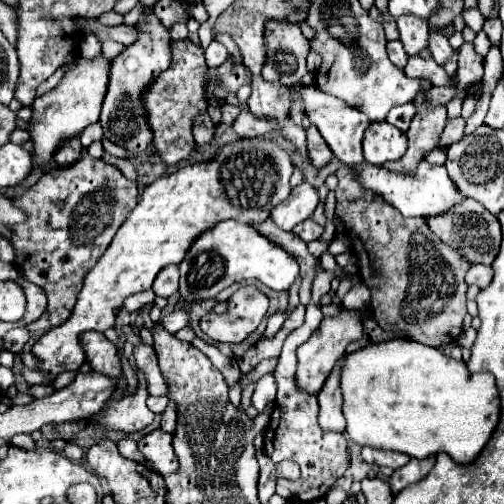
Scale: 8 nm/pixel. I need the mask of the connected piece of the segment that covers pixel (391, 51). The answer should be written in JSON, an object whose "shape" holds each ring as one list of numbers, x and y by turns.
{"shape":[[388,41,387,53,390,61,399,69,403,69,407,64,408,56,401,41]]}

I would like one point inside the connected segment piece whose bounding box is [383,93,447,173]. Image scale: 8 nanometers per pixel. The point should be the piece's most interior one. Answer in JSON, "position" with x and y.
{"position":[423,134]}

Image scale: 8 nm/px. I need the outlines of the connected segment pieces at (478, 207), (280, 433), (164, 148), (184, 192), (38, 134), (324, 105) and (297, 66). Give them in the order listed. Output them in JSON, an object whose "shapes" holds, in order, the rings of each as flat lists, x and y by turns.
{"shapes":[[[465,199,461,205,453,207,451,213,445,213,443,217,431,217,427,219,429,229,433,229,433,233,447,245,459,249,459,253,463,253,463,257,475,265,475,263,483,263,483,265,491,265,499,253,499,245,501,245,501,225,497,221,495,215,491,215,481,203,477,203,475,199]],[[321,271,317,273,315,281,313,281,313,297,307,305,307,315,305,315,305,323,295,329,281,351,277,369,275,369,275,379,279,385,277,391,277,399,275,399,275,409,271,415,271,423,269,429,265,433,265,453,271,457,273,463,279,463,283,459,293,459,299,463,301,467,301,477,297,481,287,481,287,479,277,479,277,495,281,495,287,501,297,501,297,503,309,503,315,499,325,497,327,491,331,491,331,487,335,485,335,481,345,473,345,469,349,467,347,461,347,439,343,433,331,433,331,431,323,431,319,429,317,423,317,415,319,415,319,403,317,397,311,397,309,393,303,393,303,389,299,389,295,385,295,365,297,365,297,347,301,343,305,343,311,333,319,327,323,313,321,313,321,297,325,293,331,291,331,281,337,277,337,273,333,271]],[[191,39,173,41,171,45,173,61,167,71,163,71,149,91,143,95,145,109,149,113,149,125,153,129,153,145,159,151,161,159,169,165,187,159,195,147,193,139,193,119,207,109,207,101,203,99,203,73,207,69,203,49,195,45]],[[257,137,231,141,215,157,185,165,171,175,155,179,141,195,131,217,119,227,105,255,87,275,69,321,49,329,35,341,31,353,37,359,37,371,47,375,49,381,55,381,63,371,79,371,85,363,85,353,77,337,83,331,107,331,115,327,115,309,123,305,125,297,149,289,163,267,179,265,183,253,187,253,187,247,191,247,191,241,195,241,199,233,227,219,239,223,265,221,271,209,289,197,293,169,287,149,275,141]],[[103,53,97,55,95,59,79,57,73,63,73,67,65,71,63,79,59,81,59,85,53,91,35,99,33,119,29,123,29,133,31,133,33,143,35,143,37,163,49,161,61,141,75,137,75,135,81,135,81,131,87,125,99,121,101,103,103,103,103,97,107,93,109,67,111,67,111,59,103,57]],[[293,87,293,99,297,99,301,95,301,99,305,101,307,107,307,117,311,123,317,125,319,133,323,135,323,139,327,141,329,149,333,151,333,155,347,167,357,167,361,165,363,159,363,151,361,151,361,139,365,129,373,123,365,113,361,113,359,109,351,109,351,105,339,101,337,97,331,97,327,93,323,93,317,87]],[[267,23,267,63,263,67,265,81,295,85,307,73,305,59,311,51,301,29,291,23]]]}

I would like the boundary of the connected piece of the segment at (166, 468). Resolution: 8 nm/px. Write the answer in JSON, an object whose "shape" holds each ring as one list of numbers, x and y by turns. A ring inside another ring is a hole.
{"shape":[[157,429,149,435,145,435,139,441,139,451,145,455,145,459,149,461,149,465,159,473,159,475,169,475,173,471,177,471,179,463,173,451,173,443,171,443,171,435]]}

